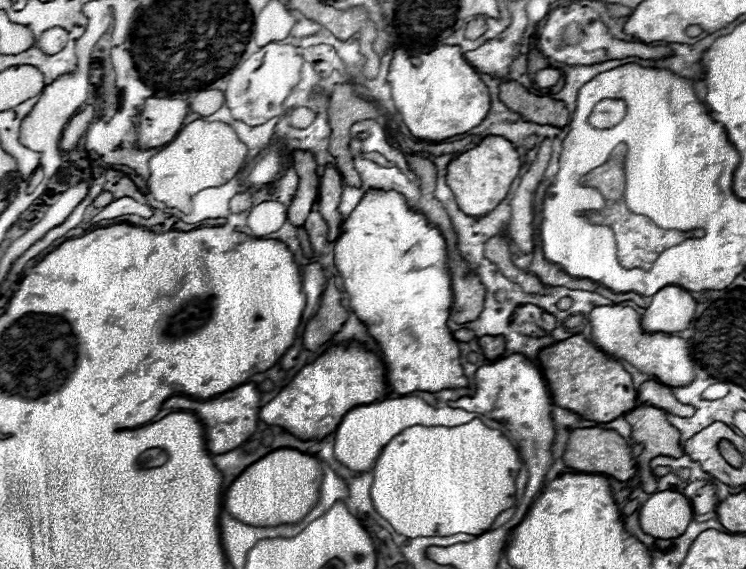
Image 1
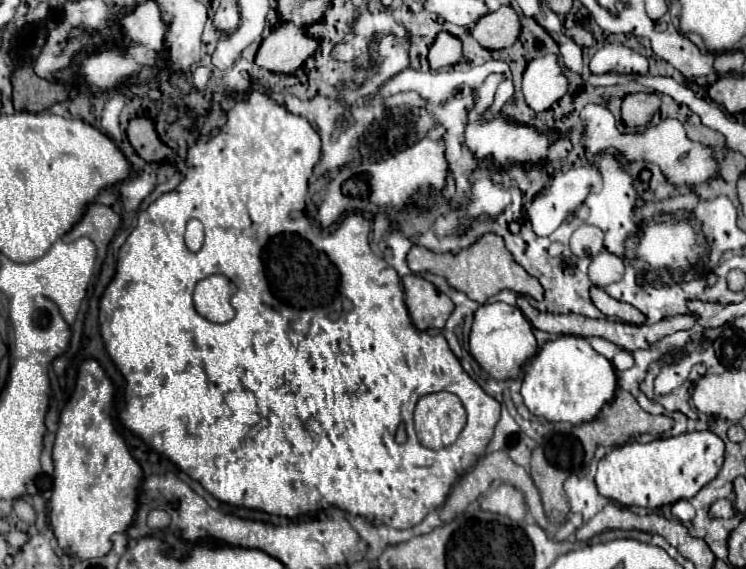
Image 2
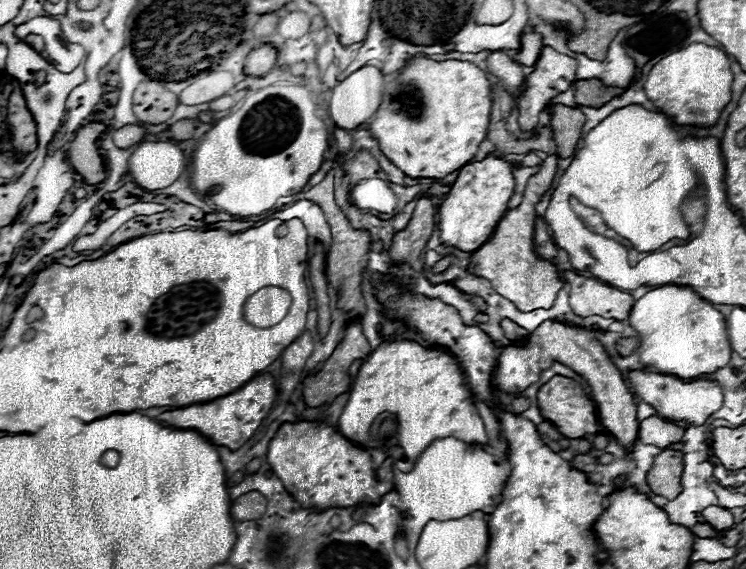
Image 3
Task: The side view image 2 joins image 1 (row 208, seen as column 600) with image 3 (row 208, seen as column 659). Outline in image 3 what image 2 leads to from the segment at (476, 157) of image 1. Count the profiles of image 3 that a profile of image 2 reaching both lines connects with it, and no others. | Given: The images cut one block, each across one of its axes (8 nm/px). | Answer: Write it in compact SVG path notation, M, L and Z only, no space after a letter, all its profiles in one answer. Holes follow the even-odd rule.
M488 154L482 162L470 162L462 166L458 170L456 182L438 208L438 230L442 244L456 246L464 252L474 252L476 248L480 248L504 218L512 194L514 176L510 162Z

